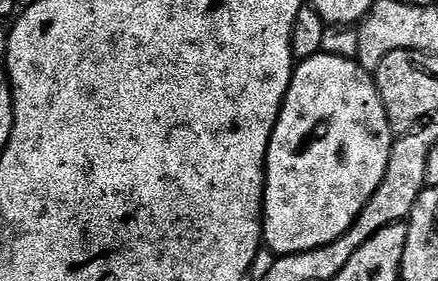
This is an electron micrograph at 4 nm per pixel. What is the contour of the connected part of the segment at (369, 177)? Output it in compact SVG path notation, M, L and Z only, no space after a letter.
M321 54L309 60L299 61L295 65L288 93L284 96L284 105L280 111L276 129L270 138L268 163L264 178L264 218L262 221L264 235L262 240L269 250L276 253L277 256L289 256L295 252L325 248L330 242L342 238L342 234L346 234L346 230L352 228L352 223L358 218L358 214L364 209L366 202L370 202L374 190L378 190L378 186L386 174L386 166L390 162L390 150L392 149L394 133L390 122L386 118L386 110L382 106L382 98L376 89L375 79L368 71L361 68L355 59L349 58L347 60L344 56L328 55Z

